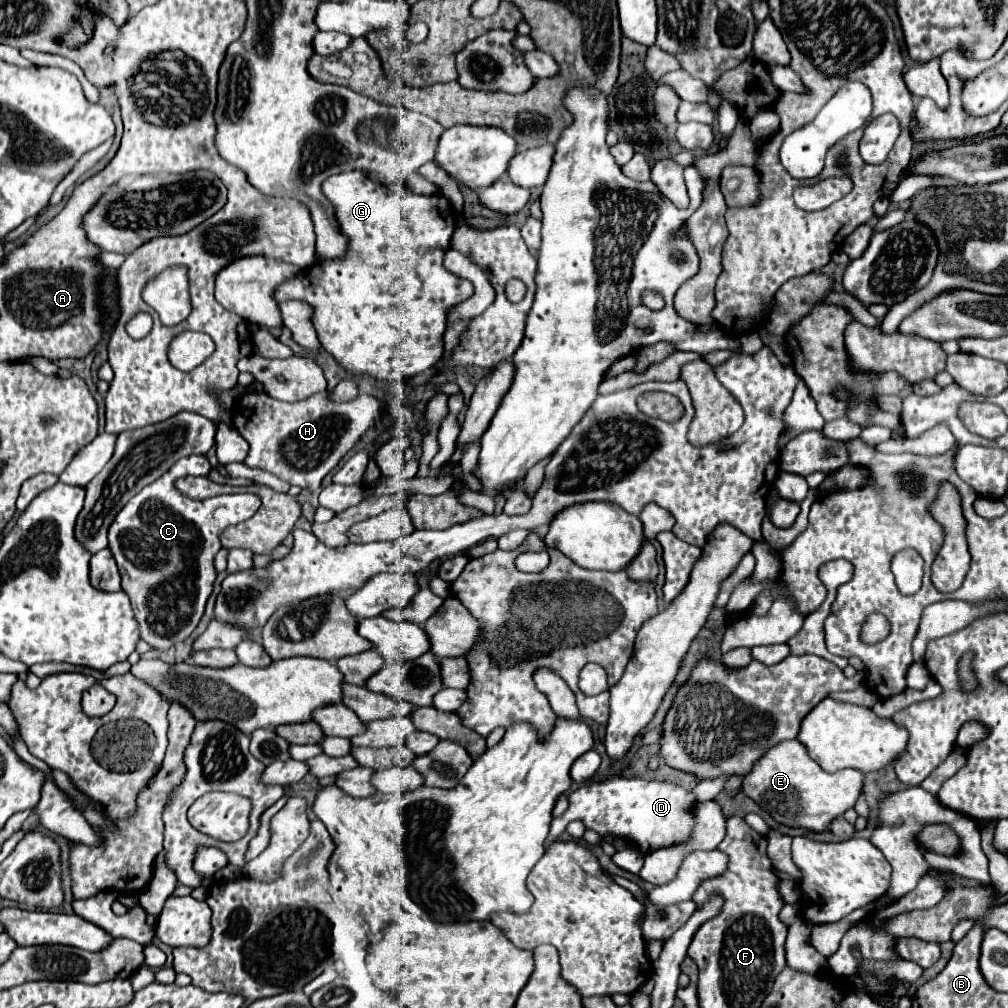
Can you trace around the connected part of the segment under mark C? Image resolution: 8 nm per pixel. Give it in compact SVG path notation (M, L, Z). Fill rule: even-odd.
M185 456L177 460L169 472L165 472L161 478L157 478L153 484L145 486L137 496L133 496L123 510L115 516L111 528L109 528L109 550L119 566L121 572L121 588L131 600L131 608L135 612L135 620L139 624L139 636L145 640L153 650L167 650L175 646L177 642L183 642L199 624L205 604L213 592L213 582L217 578L217 572L213 568L213 558L221 550L219 534L227 526L239 524L247 518L251 518L259 506L261 500L255 494L227 494L227 496L215 496L211 500L191 500L175 490L173 482L183 476L197 476L207 474L211 470L211 464L205 456Z

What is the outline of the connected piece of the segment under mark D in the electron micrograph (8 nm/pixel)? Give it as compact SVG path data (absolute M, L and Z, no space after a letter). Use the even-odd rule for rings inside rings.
M609 776L605 780L589 782L575 792L569 794L569 808L553 818L551 832L547 838L547 846L555 842L571 820L583 820L587 828L603 834L617 834L629 838L643 854L651 850L671 846L675 842L687 840L693 828L693 816L689 808L695 804L691 792L683 790L681 786L659 782L659 780L643 780L643 778L623 778L623 776ZM649 828L649 840L645 830Z

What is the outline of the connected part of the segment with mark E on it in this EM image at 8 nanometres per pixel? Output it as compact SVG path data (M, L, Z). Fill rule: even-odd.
M799 740L779 742L759 762L753 764L751 772L743 778L743 792L767 810L779 824L791 828L807 828L813 832L827 830L829 822L841 816L845 810L855 806L857 796L863 788L863 772L839 770L835 774L819 768L803 748Z

